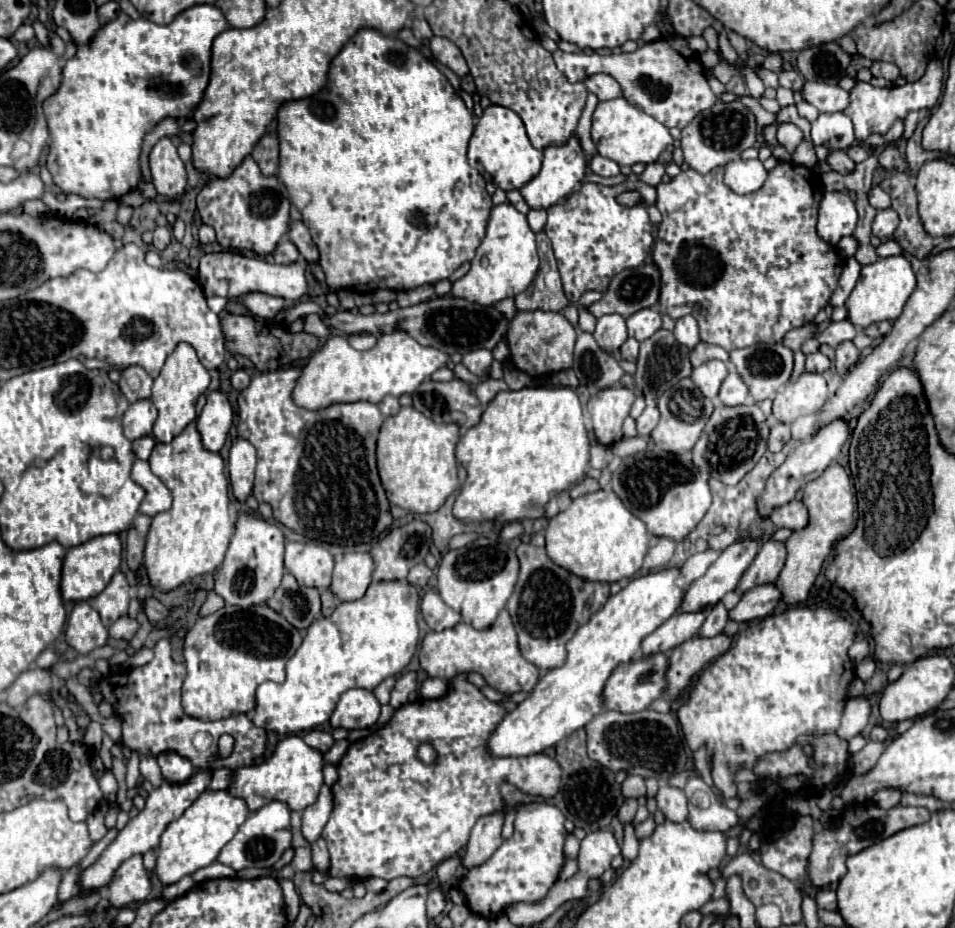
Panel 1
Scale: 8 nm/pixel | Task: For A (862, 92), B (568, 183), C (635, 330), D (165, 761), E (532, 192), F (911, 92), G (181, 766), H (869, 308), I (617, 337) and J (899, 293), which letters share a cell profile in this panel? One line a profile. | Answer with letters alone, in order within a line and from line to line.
A F
B E
C
D G
H J
I

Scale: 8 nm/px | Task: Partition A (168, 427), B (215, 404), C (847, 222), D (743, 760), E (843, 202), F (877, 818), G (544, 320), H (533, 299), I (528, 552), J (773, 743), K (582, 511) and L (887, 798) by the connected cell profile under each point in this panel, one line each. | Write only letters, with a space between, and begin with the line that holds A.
A
B
C E
D J
F
G
H
I
K
L

